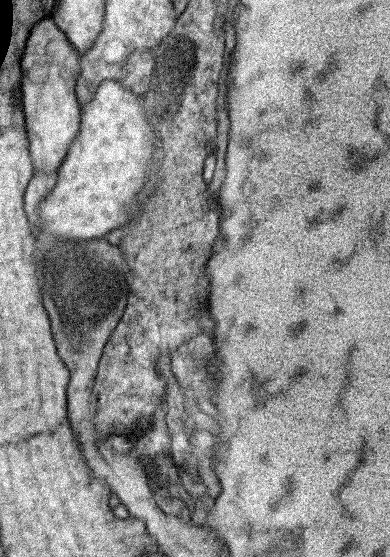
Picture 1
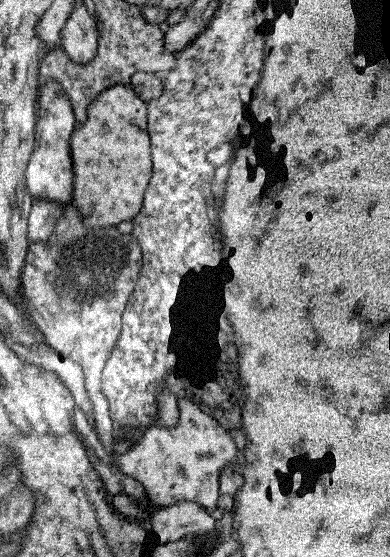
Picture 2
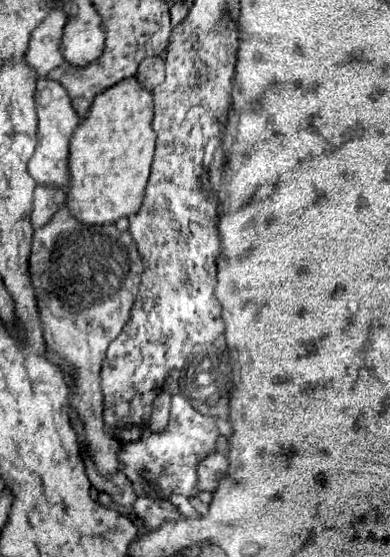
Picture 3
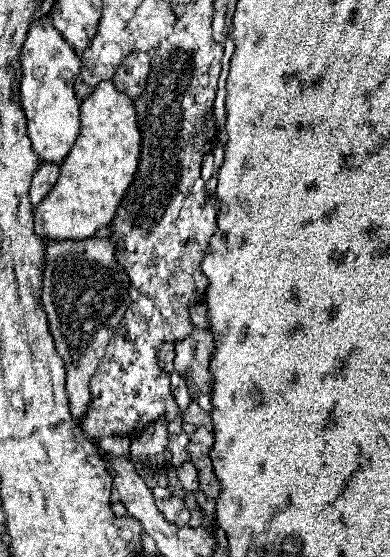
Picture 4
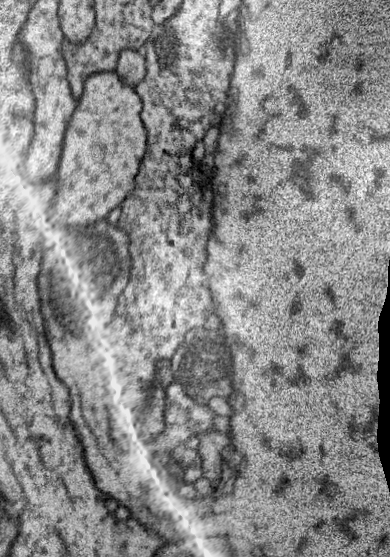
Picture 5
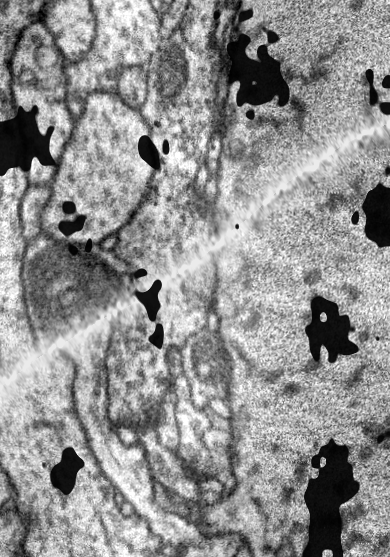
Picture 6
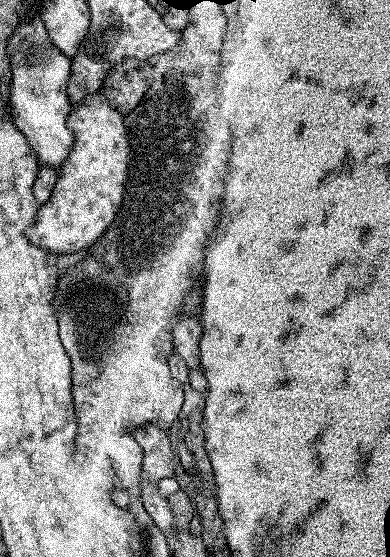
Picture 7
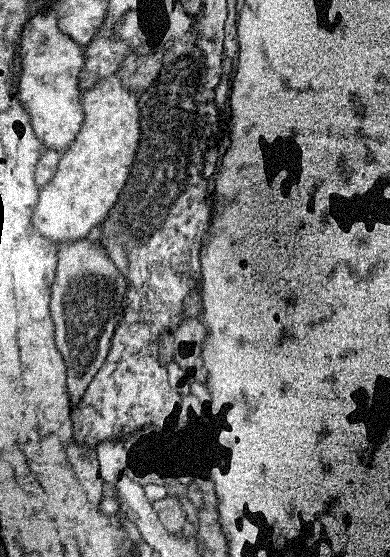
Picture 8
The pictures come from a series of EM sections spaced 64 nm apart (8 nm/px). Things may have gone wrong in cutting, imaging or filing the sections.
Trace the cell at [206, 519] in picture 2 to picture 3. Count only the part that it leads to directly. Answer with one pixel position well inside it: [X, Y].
[155, 512]

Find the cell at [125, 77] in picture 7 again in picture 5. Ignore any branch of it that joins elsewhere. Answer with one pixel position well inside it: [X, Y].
[132, 66]

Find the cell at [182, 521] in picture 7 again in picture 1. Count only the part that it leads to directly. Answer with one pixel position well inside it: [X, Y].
[169, 505]

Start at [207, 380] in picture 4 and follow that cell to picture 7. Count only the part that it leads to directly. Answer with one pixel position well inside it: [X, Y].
[187, 330]

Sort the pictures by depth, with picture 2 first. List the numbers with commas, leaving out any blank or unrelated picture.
2, 3, 5, 6, 1, 4, 8, 7

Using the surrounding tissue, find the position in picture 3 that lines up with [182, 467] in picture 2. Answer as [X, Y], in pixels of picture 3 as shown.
[166, 464]

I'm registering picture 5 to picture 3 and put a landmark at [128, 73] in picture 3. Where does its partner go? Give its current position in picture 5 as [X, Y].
[112, 64]

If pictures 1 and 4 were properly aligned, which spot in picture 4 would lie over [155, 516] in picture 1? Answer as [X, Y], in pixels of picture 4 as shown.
[153, 515]

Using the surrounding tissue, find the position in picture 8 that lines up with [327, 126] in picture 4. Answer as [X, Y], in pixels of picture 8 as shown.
[323, 125]

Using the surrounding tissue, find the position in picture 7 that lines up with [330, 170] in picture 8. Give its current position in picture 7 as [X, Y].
[334, 161]

